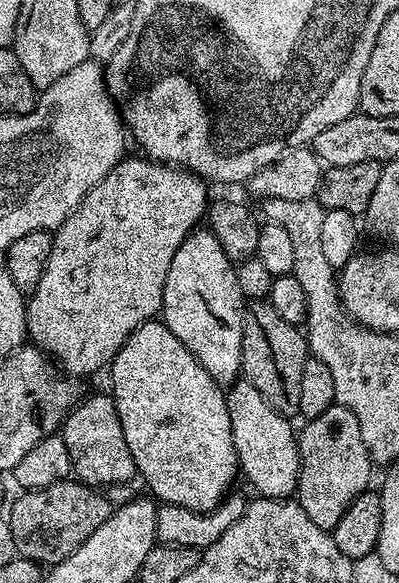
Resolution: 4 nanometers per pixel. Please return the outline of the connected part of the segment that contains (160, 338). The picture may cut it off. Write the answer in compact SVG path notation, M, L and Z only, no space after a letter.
M149 321L135 327L112 358L110 370L110 394L118 409L118 421L122 421L122 433L126 437L126 445L130 445L130 457L134 457L139 478L148 482L149 489L153 491L151 494L160 503L182 505L191 511L214 511L228 498L233 490L232 482L236 475L238 479L240 471L234 437L230 433L225 388L215 383L210 373L198 365L190 349L170 333L163 321Z

